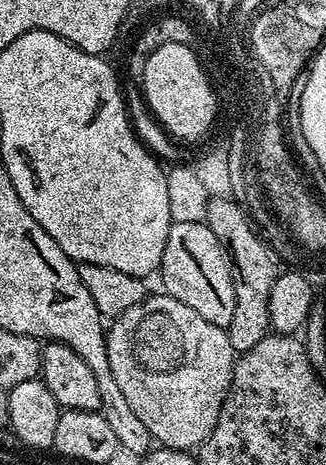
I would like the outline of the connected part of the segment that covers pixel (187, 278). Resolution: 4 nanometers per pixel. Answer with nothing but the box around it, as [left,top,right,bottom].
[158,220,235,327]

